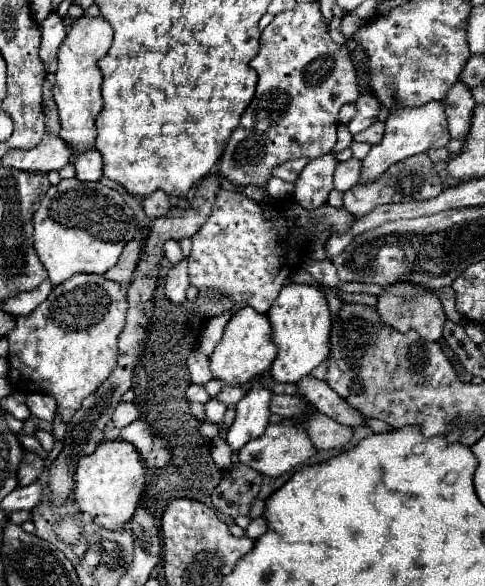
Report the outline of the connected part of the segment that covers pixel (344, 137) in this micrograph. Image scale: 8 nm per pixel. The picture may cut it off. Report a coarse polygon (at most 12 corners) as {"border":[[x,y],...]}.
{"border":[[339,124],[337,144],[333,152],[341,152],[351,146],[353,134],[345,124]]}

